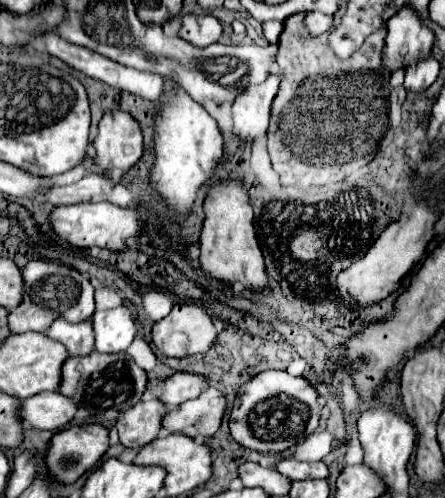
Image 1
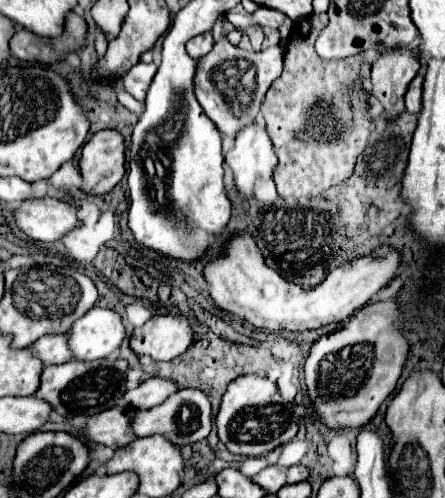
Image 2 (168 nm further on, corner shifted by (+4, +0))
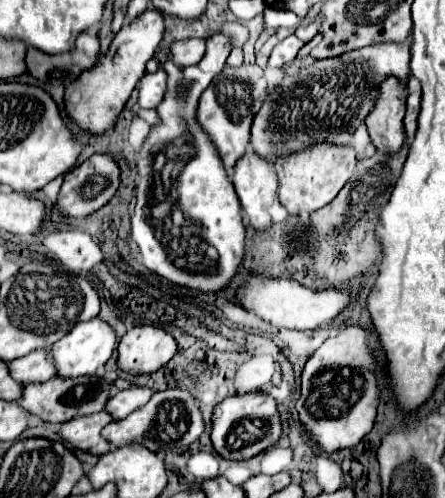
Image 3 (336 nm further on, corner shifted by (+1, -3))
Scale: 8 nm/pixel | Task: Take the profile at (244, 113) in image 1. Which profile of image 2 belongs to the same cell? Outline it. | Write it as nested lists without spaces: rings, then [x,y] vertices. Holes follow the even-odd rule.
[[[261,113],[251,126],[243,128],[235,146],[227,152],[225,162],[233,170],[235,188],[243,198],[253,198],[253,188],[259,178],[273,178],[277,156],[267,136],[266,122]]]

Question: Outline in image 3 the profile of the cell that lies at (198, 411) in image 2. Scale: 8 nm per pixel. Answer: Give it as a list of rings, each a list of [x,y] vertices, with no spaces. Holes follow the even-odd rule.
[[[166,389],[160,393],[154,393],[150,403],[146,407],[140,407],[138,411],[130,413],[122,421],[112,421],[102,435],[116,447],[122,447],[126,443],[140,443],[156,453],[168,453],[176,447],[190,445],[200,439],[204,433],[204,417],[202,411],[190,391],[184,389]]]

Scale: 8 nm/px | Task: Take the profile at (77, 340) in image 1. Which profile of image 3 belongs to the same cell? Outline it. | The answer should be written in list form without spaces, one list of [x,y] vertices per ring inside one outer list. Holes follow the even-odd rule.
[[[36,349],[26,357],[10,361],[10,373],[22,383],[42,383],[56,375],[56,363],[50,349]]]

